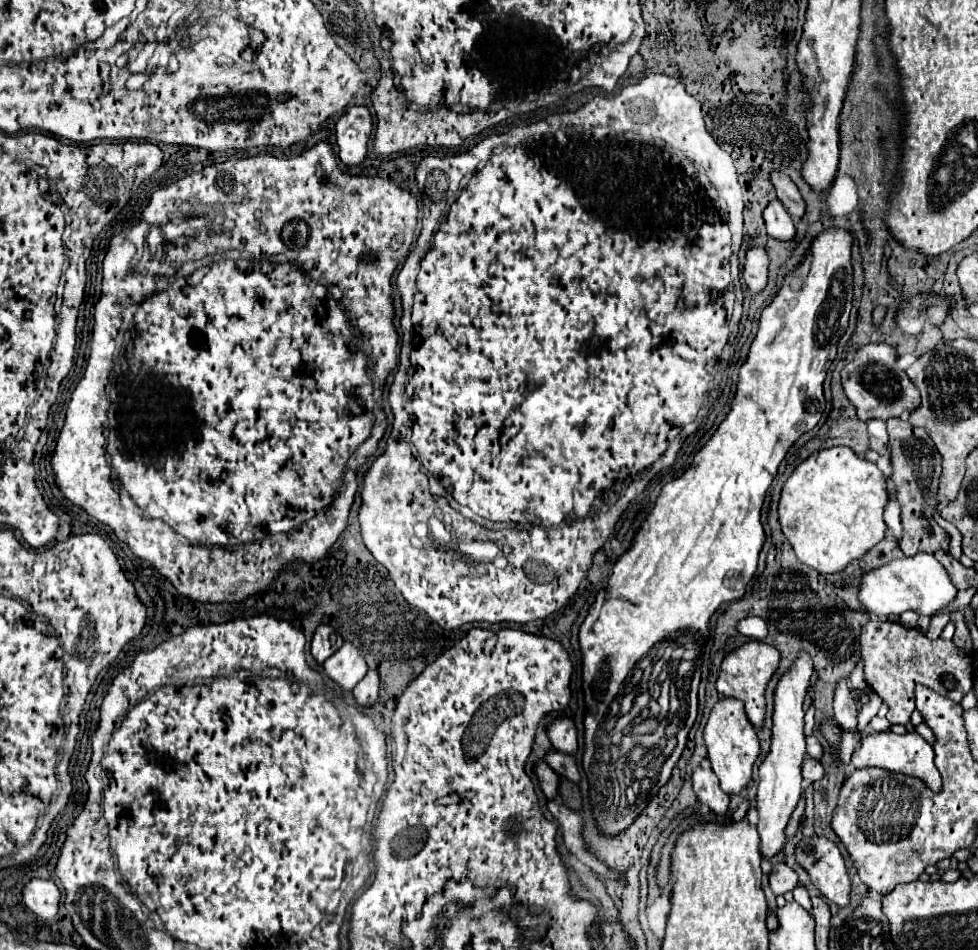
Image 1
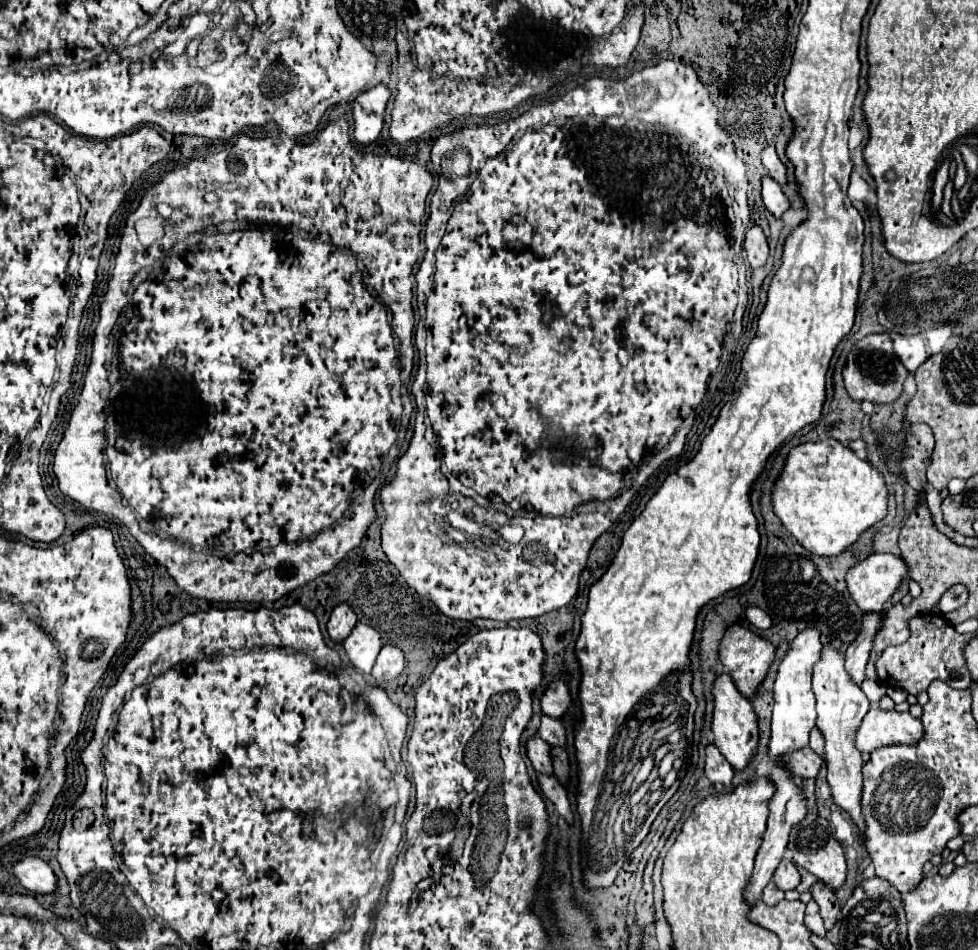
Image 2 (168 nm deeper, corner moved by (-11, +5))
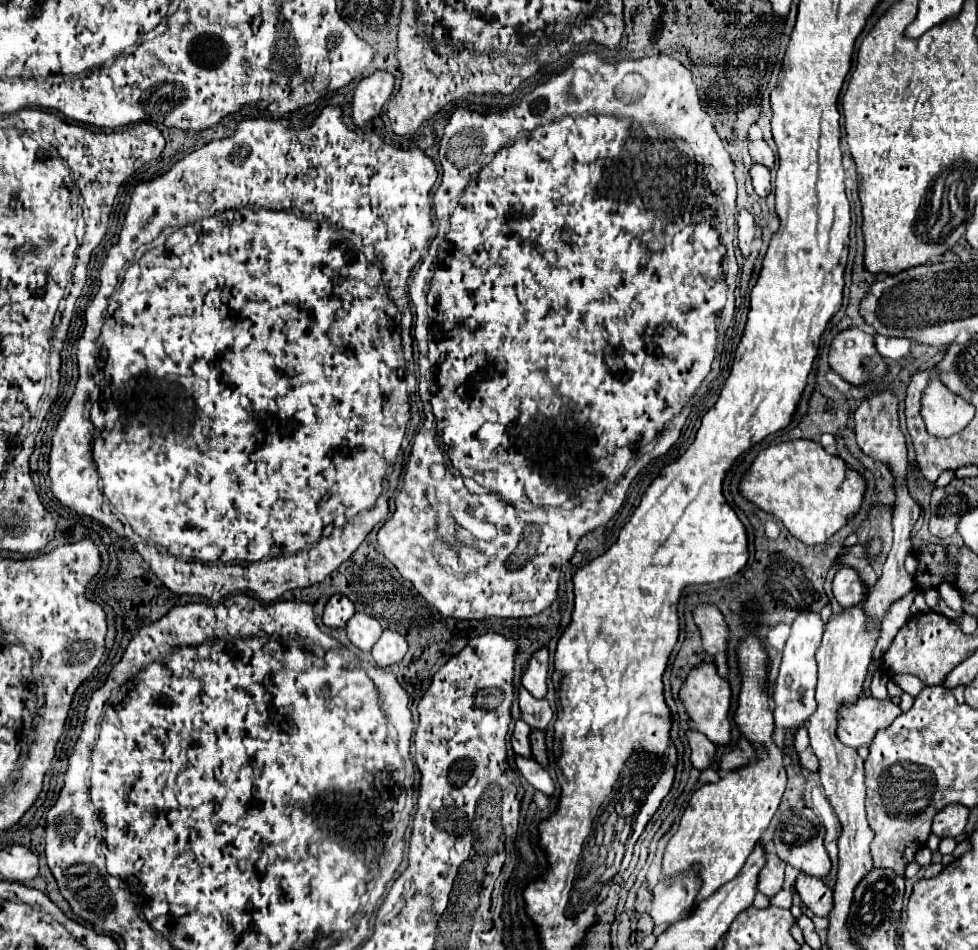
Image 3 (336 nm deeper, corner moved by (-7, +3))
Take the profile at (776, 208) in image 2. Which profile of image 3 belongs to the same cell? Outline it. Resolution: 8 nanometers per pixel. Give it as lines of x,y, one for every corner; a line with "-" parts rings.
755,163
755,165
751,167
749,175
751,175
751,179
753,179
755,193
757,193
759,197
767,197
769,191
771,191
771,175
769,175
769,169

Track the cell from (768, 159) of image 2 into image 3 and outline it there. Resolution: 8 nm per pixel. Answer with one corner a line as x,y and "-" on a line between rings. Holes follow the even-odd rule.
751,141
749,143
749,153
753,157
755,163
761,163
765,167
773,167
773,161
775,161
775,155
773,155
773,149
765,143
765,141
-
771,161
771,163
769,163

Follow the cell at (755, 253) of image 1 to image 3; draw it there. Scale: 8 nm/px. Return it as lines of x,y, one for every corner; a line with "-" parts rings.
741,209
739,211
739,217
737,217
737,239
739,239
739,249
743,253
743,257
749,255
749,245
755,237
755,219
753,215
747,211
747,209

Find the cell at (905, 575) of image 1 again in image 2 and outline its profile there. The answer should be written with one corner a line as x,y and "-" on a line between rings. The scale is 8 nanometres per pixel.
873,553
865,561
859,561
851,571
847,573
847,585
851,591
851,597
863,611
883,611
883,605
893,599
893,595
899,591
901,583
909,583
909,565
901,555
883,555
883,553

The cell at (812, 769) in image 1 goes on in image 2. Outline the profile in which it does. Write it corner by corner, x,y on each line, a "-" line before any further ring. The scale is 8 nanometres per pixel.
803,747
799,751
795,751
795,755
791,755
791,759
787,759
791,763
791,771
795,771
795,775
799,777
811,777
815,779
821,765
823,765
823,759
821,755
817,755
811,747

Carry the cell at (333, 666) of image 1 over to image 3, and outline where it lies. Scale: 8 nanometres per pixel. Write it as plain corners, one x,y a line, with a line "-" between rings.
355,613
347,621
347,635
355,647
359,647
363,653
369,653
375,645
375,641
381,637
381,625
375,617
365,613

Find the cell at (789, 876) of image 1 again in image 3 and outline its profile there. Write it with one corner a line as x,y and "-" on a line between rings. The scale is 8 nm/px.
765,851
765,865
757,877
757,891
767,897
775,895
783,885
783,877
785,877
785,863
779,861
779,857
775,857
773,851

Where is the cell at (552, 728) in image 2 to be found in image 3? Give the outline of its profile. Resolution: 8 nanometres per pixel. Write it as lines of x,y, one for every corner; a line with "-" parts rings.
519,687
519,709
521,709
521,719
527,721
531,727
539,729
545,729
553,717
547,699
533,697
525,687

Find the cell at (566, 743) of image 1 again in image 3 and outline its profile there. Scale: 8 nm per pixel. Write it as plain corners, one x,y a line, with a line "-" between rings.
547,647
537,649
531,655
531,659
523,665
521,683
535,697
545,697
547,693
547,665
549,665

